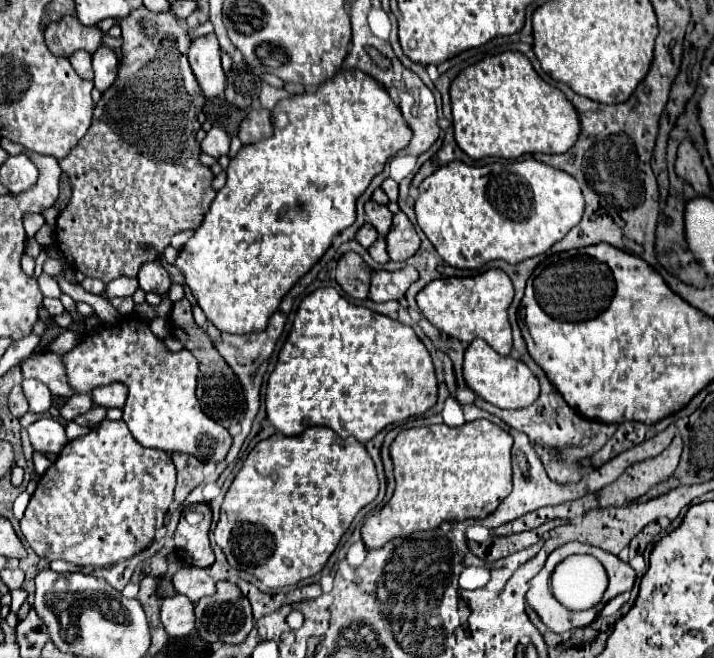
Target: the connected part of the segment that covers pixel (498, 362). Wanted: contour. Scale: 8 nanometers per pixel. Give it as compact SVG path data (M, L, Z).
M475 339L469 345L465 353L465 361L463 361L463 377L465 377L467 387L475 395L483 397L485 401L501 409L523 409L539 397L539 381L531 373L531 369L527 369L523 361L495 353L483 339Z

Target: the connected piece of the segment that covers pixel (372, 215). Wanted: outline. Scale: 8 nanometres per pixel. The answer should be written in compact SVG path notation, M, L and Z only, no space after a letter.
M375 201L365 203L365 213L367 213L369 223L379 231L379 237L385 237L389 233L389 227L391 227L393 213L385 205L379 205Z

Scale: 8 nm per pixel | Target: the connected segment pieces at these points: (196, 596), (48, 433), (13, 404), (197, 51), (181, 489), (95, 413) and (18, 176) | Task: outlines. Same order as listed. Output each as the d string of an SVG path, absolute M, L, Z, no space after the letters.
M183 567L173 575L173 585L177 593L189 597L193 603L197 603L205 595L215 593L215 581L205 573L205 569L199 567Z
M51 417L31 423L27 427L27 431L29 431L29 439L31 439L31 445L35 447L35 451L61 453L61 449L67 445L63 425Z
M15 385L9 393L9 411L11 411L11 415L25 415L29 411L27 399L23 397L21 385Z
M209 35L197 37L189 49L189 65L207 99L217 97L225 89L225 73L219 59L219 43L209 41Z
M185 453L171 455L177 467L177 487L175 487L175 501L183 503L185 497L203 481L203 463L195 461L195 457Z
M95 405L95 407L91 407L91 409L85 413L85 419L87 419L89 425L97 425L105 415L107 415L107 407Z
M27 155L9 157L1 165L1 185L7 187L13 195L31 189L37 183L37 177L39 177L39 169Z

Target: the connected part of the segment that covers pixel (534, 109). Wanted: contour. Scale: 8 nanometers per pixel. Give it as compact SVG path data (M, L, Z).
M507 51L501 55L487 57L477 65L461 71L451 85L451 105L453 105L453 127L457 145L471 159L503 157L517 159L525 153L549 153L563 155L575 145L581 133L581 121L577 109L571 101L553 85L545 83L533 69L531 61L517 51Z

